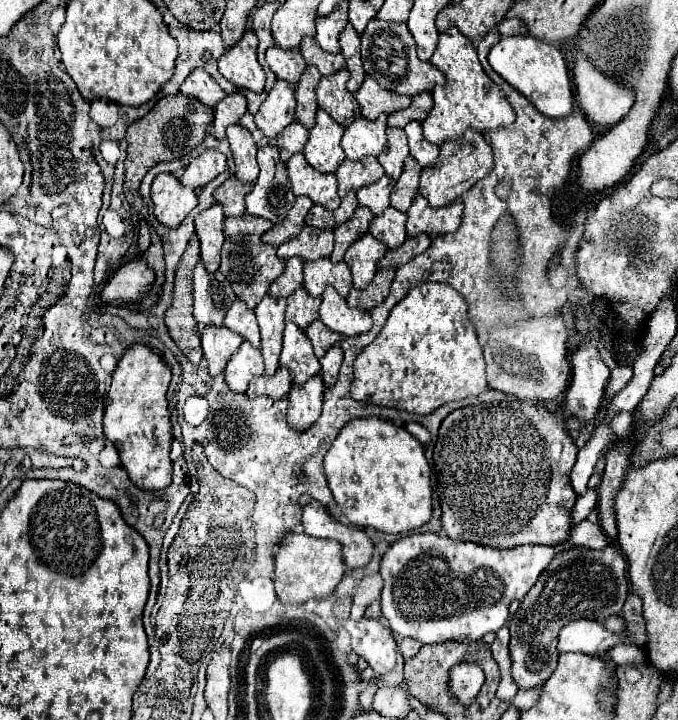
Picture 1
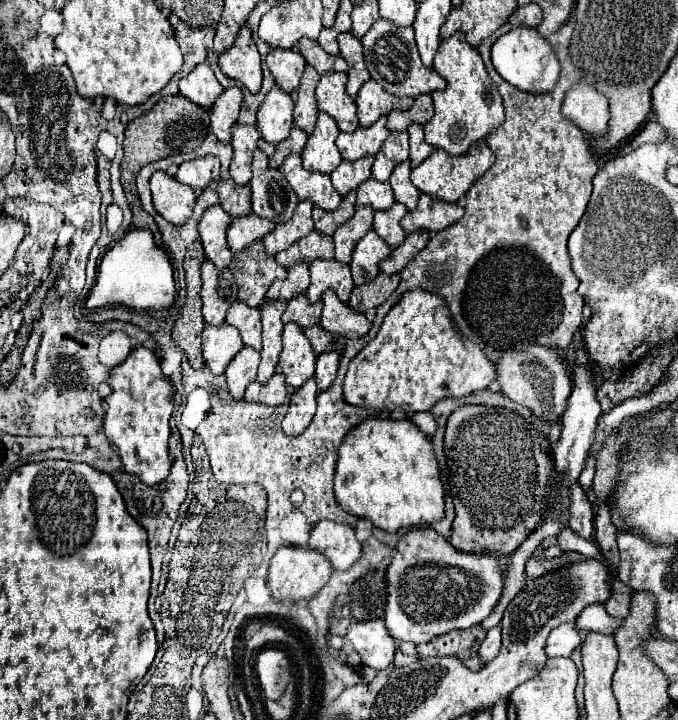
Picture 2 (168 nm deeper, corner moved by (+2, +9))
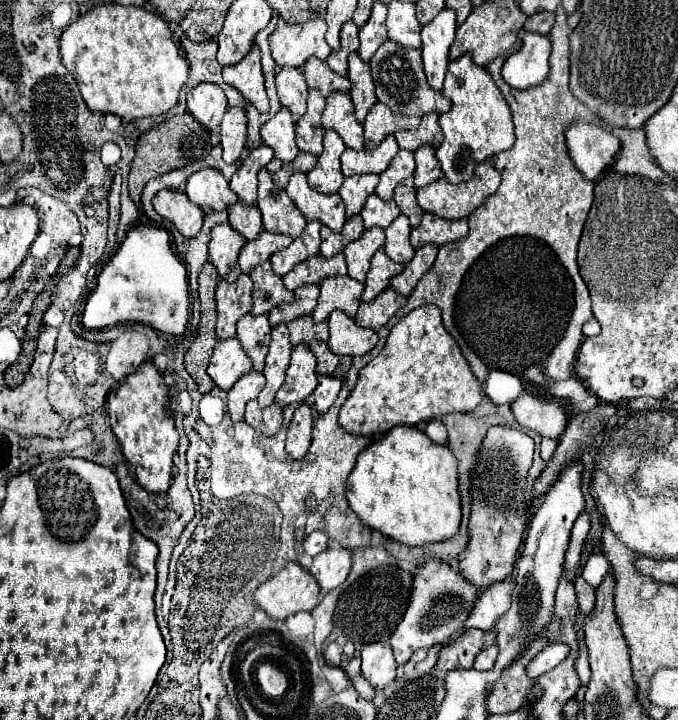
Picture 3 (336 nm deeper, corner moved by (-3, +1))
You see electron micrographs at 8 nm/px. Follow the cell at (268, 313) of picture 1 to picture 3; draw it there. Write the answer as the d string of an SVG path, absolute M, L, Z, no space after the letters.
M281 322L271 330L271 344L269 344L269 354L267 354L267 364L265 364L265 378L267 384L259 394L259 404L261 406L269 406L275 400L277 390L281 388L283 380L285 380L285 372L289 366L289 358L291 358L291 342L289 342L289 332L287 332L287 324Z

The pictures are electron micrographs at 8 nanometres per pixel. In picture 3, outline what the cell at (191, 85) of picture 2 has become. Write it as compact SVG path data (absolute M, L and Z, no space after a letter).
M203 82L187 92L187 110L211 132L219 132L221 118L227 110L227 98L217 84Z

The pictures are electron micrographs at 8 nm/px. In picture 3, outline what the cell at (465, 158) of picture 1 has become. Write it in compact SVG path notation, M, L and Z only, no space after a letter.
M479 162L475 166L473 176L467 182L461 184L451 184L447 178L437 178L431 184L427 184L427 188L419 188L417 190L417 202L425 212L433 212L437 216L443 216L447 220L457 220L457 218L465 218L469 216L475 208L479 208L487 196L491 196L495 190L499 188L499 170L491 164L491 162Z

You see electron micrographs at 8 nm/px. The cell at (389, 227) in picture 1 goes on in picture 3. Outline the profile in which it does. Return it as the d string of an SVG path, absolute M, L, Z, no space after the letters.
M399 214L399 216L391 222L391 226L385 230L387 240L385 240L383 250L385 250L385 254L387 254L391 260L401 262L401 264L407 264L407 262L413 258L415 250L413 250L413 246L409 244L409 232L411 232L411 224L409 224L409 220L407 220L403 214Z

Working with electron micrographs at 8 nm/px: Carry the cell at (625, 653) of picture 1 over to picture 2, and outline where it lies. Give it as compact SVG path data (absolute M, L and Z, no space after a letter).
M592 604L592 606L584 608L584 612L576 618L574 626L576 626L576 630L580 630L580 632L582 632L582 630L584 630L584 632L594 630L594 632L614 634L614 632L618 630L620 622L622 622L622 620L610 616L610 614L604 610L602 604Z

